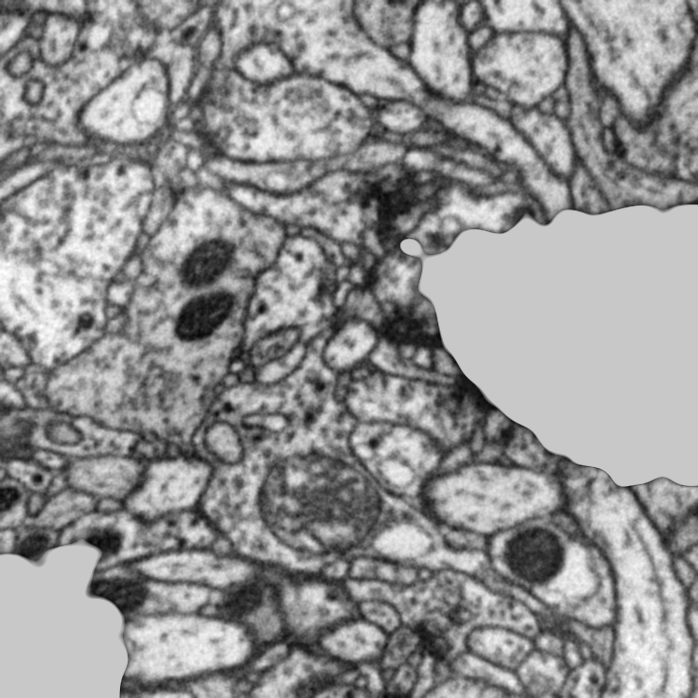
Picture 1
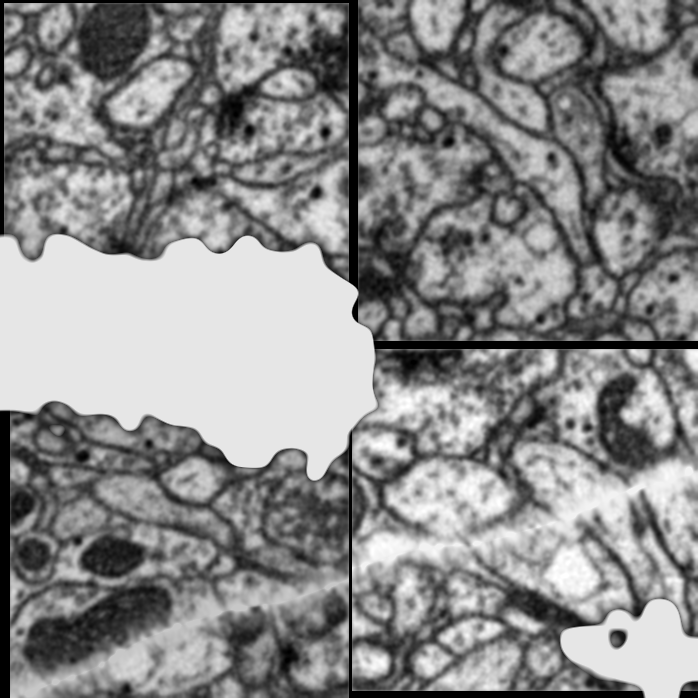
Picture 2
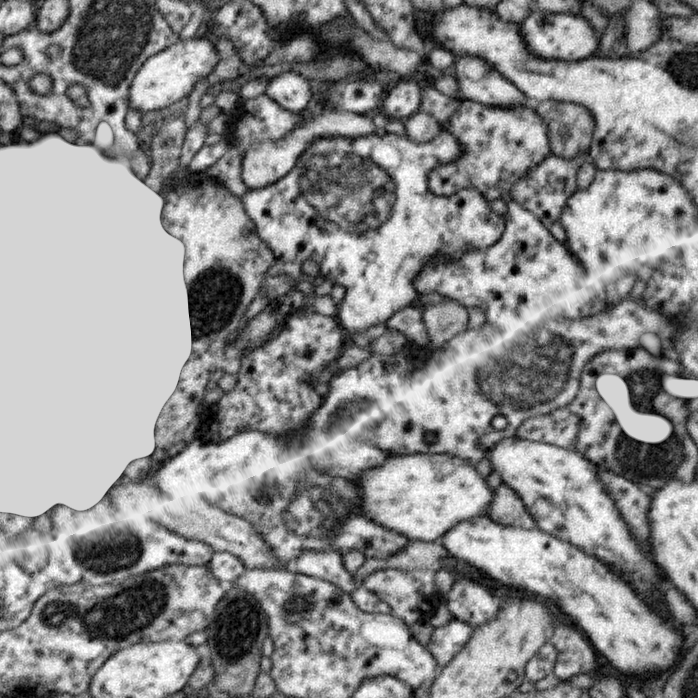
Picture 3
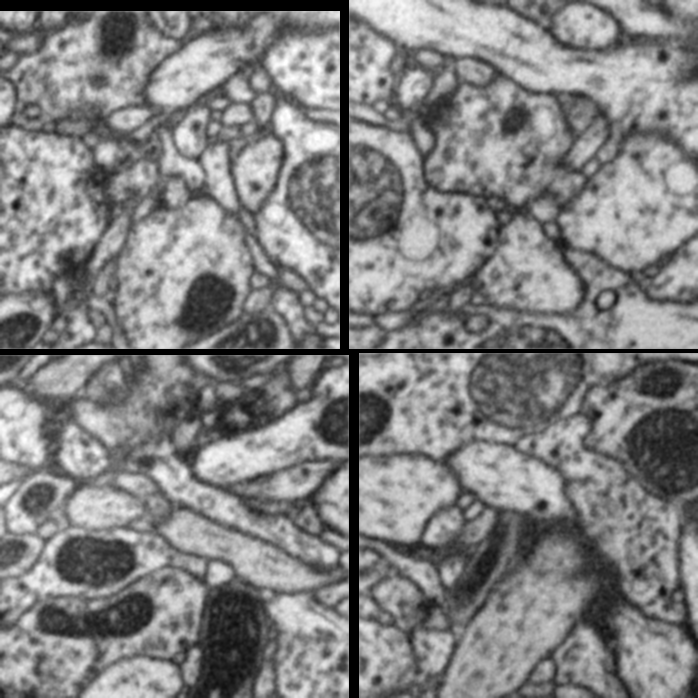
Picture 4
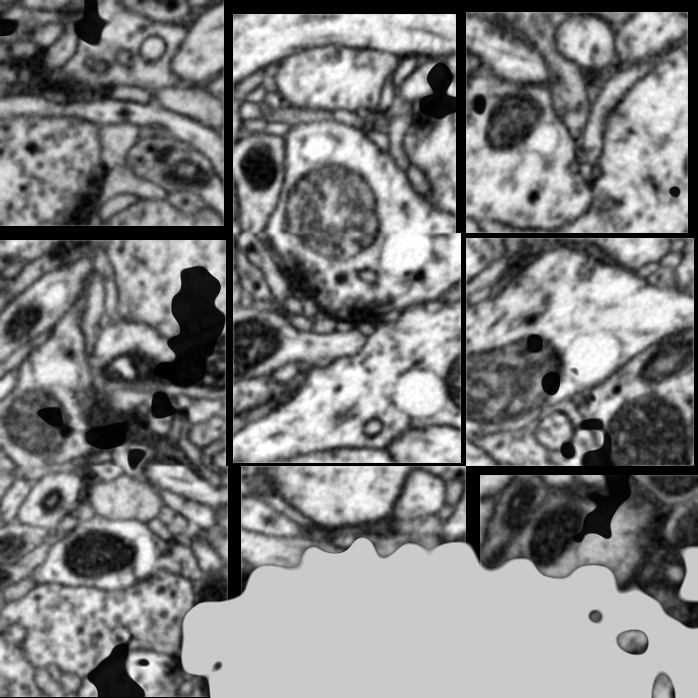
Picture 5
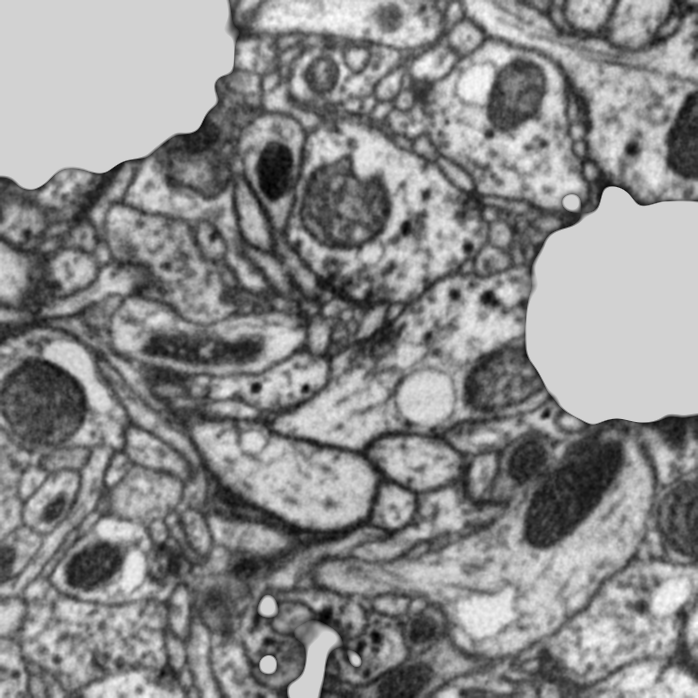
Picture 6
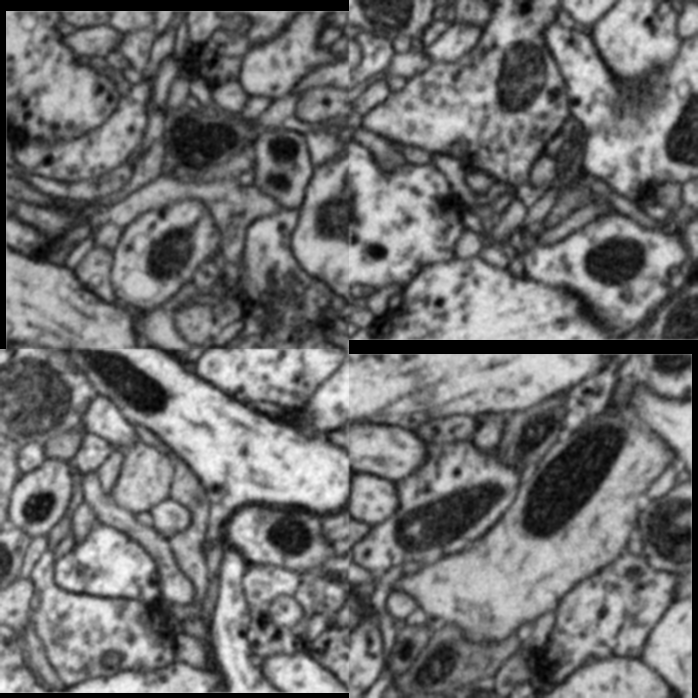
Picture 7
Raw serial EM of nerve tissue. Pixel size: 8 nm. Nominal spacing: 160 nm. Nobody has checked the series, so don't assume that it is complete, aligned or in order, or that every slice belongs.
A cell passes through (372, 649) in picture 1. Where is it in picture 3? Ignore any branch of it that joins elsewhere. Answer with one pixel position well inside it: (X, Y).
(383, 693)

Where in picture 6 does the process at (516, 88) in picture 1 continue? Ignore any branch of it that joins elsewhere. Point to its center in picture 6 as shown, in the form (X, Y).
(592, 3)

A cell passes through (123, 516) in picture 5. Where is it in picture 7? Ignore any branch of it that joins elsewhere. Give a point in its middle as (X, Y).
(146, 479)

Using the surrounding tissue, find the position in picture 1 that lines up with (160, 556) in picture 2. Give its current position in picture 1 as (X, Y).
(158, 541)

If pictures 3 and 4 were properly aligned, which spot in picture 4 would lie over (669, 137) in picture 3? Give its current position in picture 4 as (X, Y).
(673, 134)

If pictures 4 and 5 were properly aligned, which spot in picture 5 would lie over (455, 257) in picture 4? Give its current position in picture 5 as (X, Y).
(446, 269)

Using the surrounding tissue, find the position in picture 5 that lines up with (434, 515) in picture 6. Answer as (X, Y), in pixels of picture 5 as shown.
(439, 494)

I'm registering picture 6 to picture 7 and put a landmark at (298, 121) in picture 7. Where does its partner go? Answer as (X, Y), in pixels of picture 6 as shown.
(295, 105)

